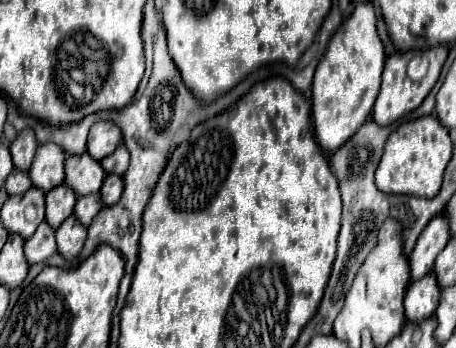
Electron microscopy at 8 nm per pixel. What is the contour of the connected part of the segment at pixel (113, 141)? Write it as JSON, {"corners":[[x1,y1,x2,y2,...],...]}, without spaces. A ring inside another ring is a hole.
{"corners":[[98,121,90,127,90,135,88,135,88,153,100,161,104,159,108,153,112,153,118,145,122,143,122,133,118,129,118,125,114,125,112,121]]}

